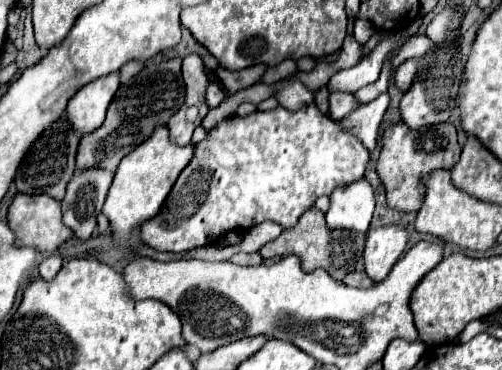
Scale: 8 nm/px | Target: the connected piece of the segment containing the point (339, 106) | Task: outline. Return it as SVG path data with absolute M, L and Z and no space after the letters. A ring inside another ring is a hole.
M333 92L329 96L329 116L335 120L345 118L355 108L359 108L359 102L351 92Z

